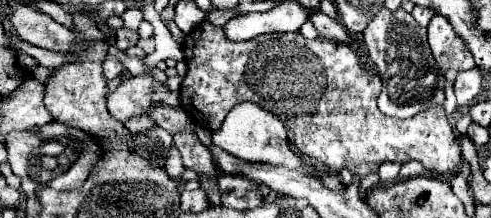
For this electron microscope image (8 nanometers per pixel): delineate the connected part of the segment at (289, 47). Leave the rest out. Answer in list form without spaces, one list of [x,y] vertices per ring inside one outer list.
[[[202,21],[184,37],[182,49],[188,61],[188,73],[182,81],[180,105],[192,121],[210,131],[220,127],[234,105],[240,101],[254,101],[284,121],[288,139],[302,155],[316,157],[336,171],[348,169],[356,179],[364,179],[366,175],[376,173],[384,161],[404,163],[408,159],[418,159],[428,171],[436,173],[454,173],[460,169],[460,147],[444,107],[436,105],[424,109],[410,119],[384,115],[376,105],[380,95],[380,77],[376,73],[368,73],[360,65],[356,53],[344,43],[336,43],[324,37],[310,41],[300,33],[272,33],[244,43],[232,43],[224,37],[222,27],[214,27],[212,23]]]

